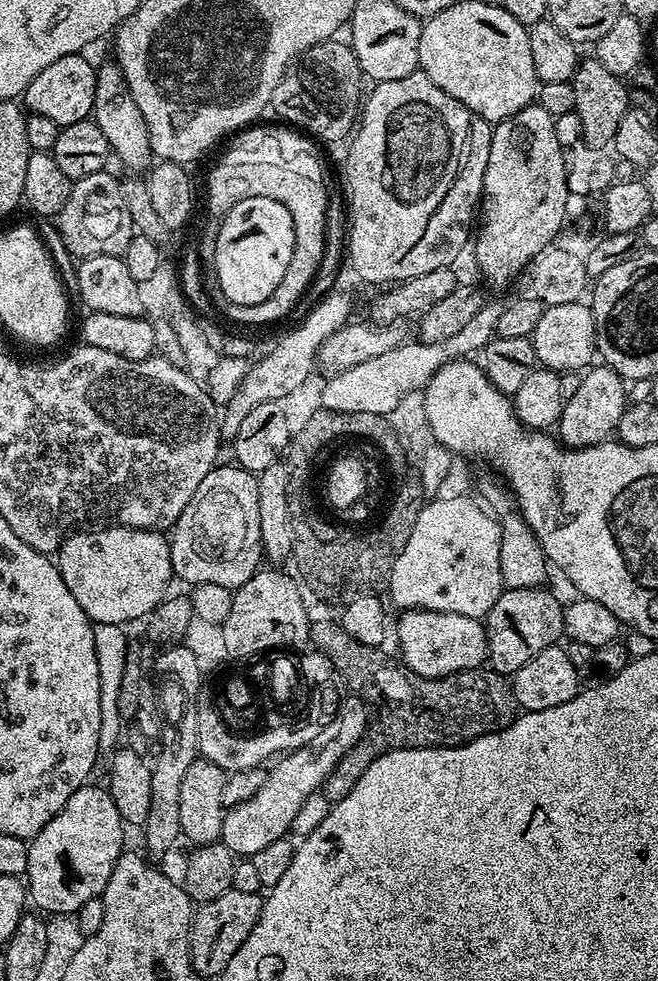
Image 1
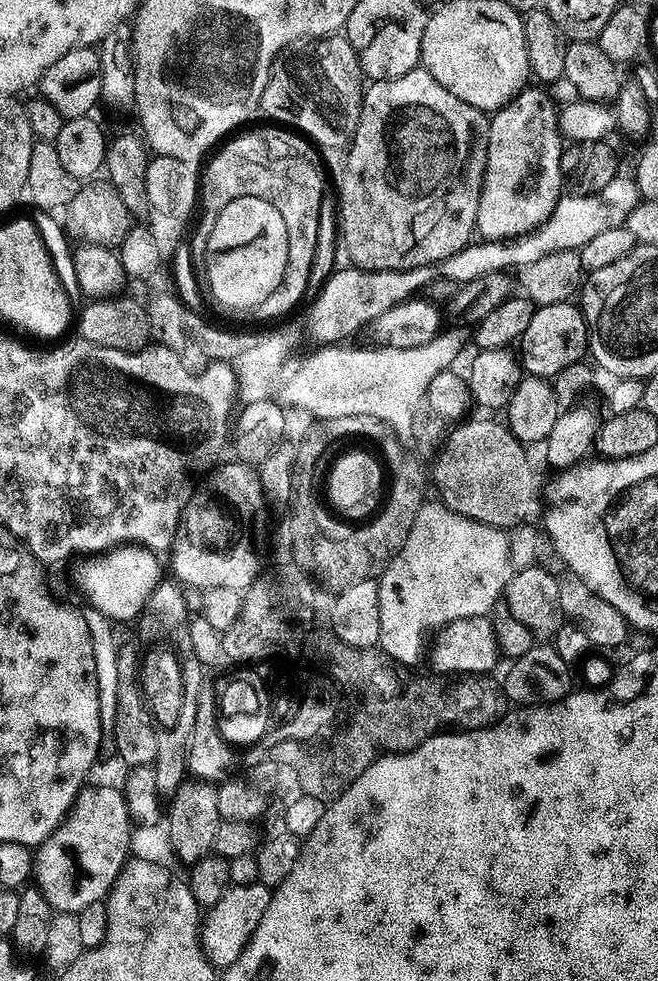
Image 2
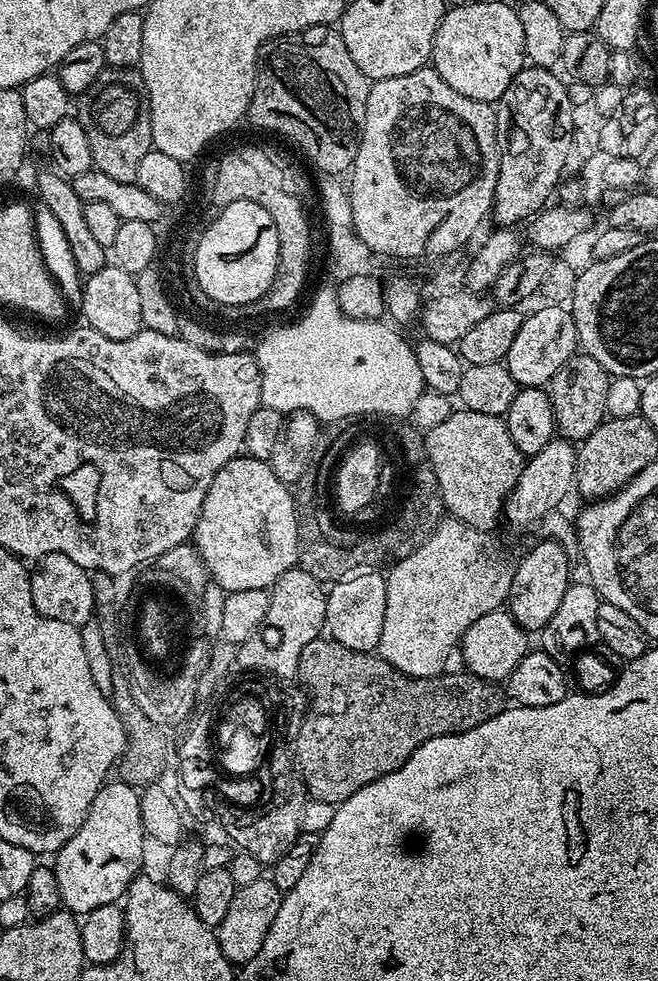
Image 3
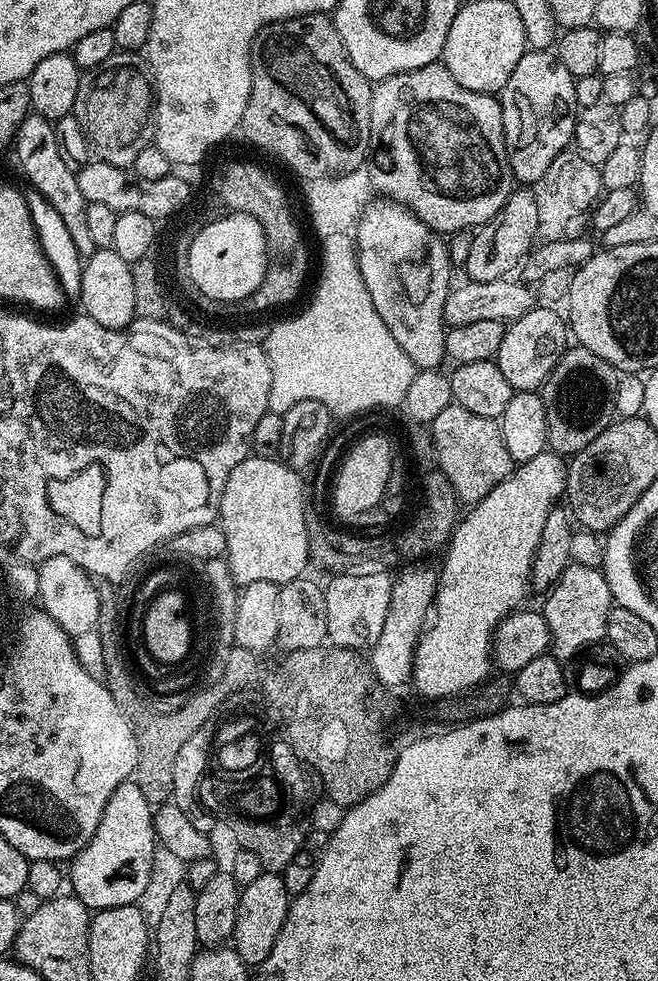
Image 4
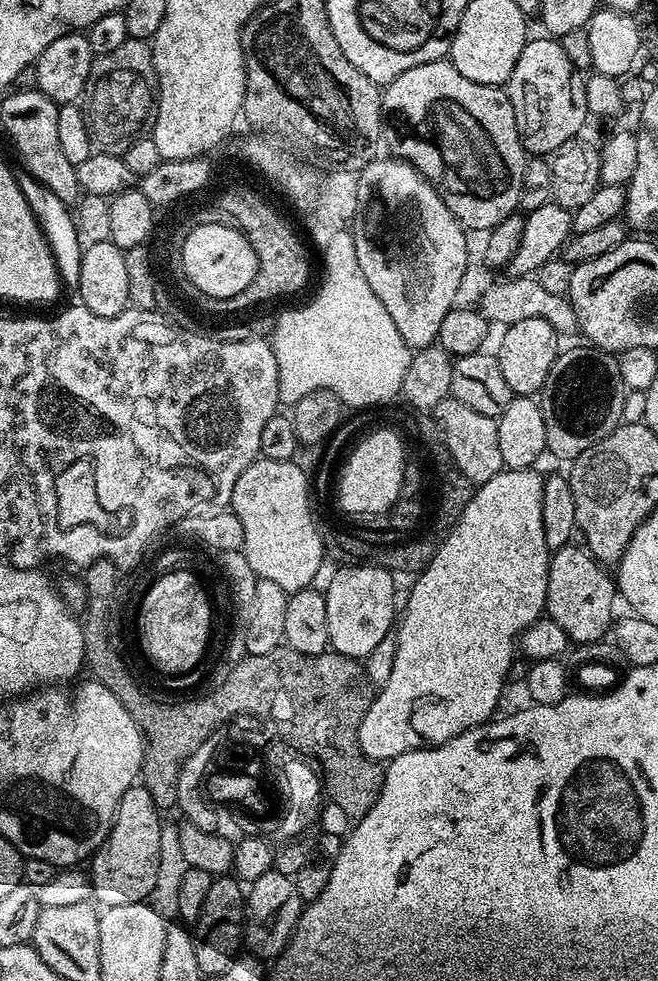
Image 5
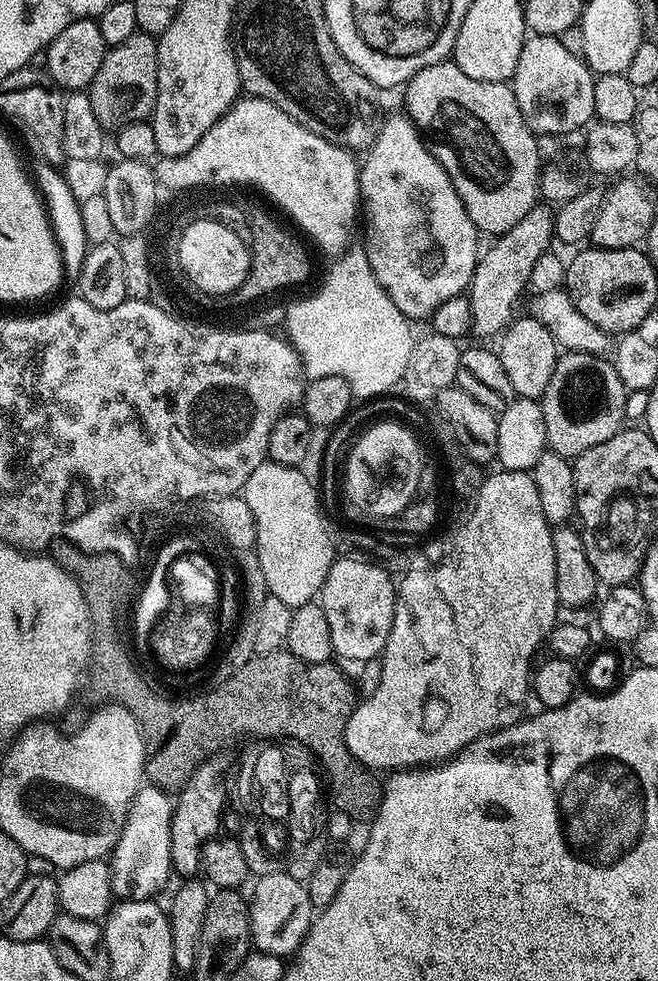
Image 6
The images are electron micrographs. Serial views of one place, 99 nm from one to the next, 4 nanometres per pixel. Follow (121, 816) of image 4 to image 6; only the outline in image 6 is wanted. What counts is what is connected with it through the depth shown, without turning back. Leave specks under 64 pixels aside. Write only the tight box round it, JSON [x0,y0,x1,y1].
[107,782,173,900]

